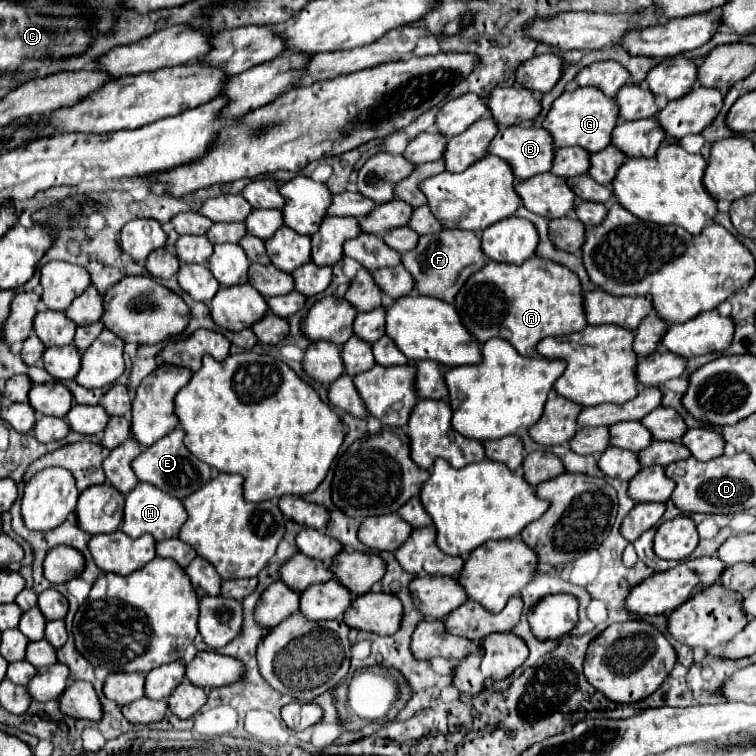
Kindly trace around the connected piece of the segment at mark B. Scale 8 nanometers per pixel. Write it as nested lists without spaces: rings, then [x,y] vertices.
[[[511,126],[499,130],[489,146],[489,154],[505,158],[513,166],[515,176],[527,180],[551,170],[555,144],[551,144],[551,136],[547,136],[545,128]]]

